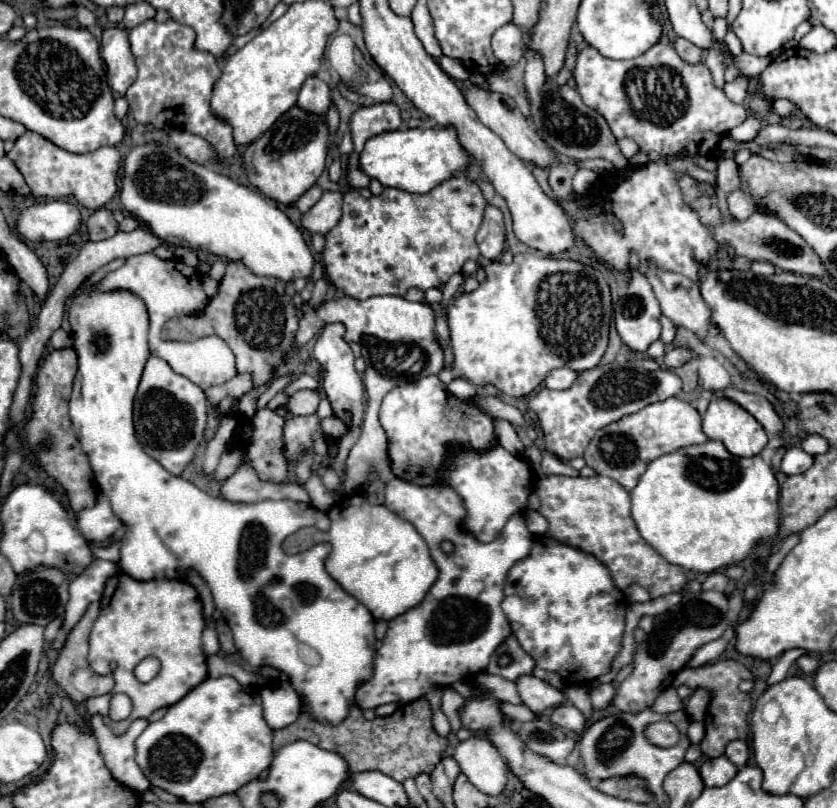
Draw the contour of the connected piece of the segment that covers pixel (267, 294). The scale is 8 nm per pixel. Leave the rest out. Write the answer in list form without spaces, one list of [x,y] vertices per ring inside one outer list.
[[[228,262],[220,290],[214,298],[210,298],[210,306],[206,306],[204,312],[196,316],[168,320],[162,330],[162,338],[180,342],[204,338],[208,336],[210,318],[210,328],[214,330],[214,334],[218,334],[234,352],[238,372],[250,372],[254,386],[262,386],[274,376],[274,370],[288,352],[298,328],[296,310],[292,298],[284,292],[284,286],[286,284],[282,280],[256,276],[244,264]]]

